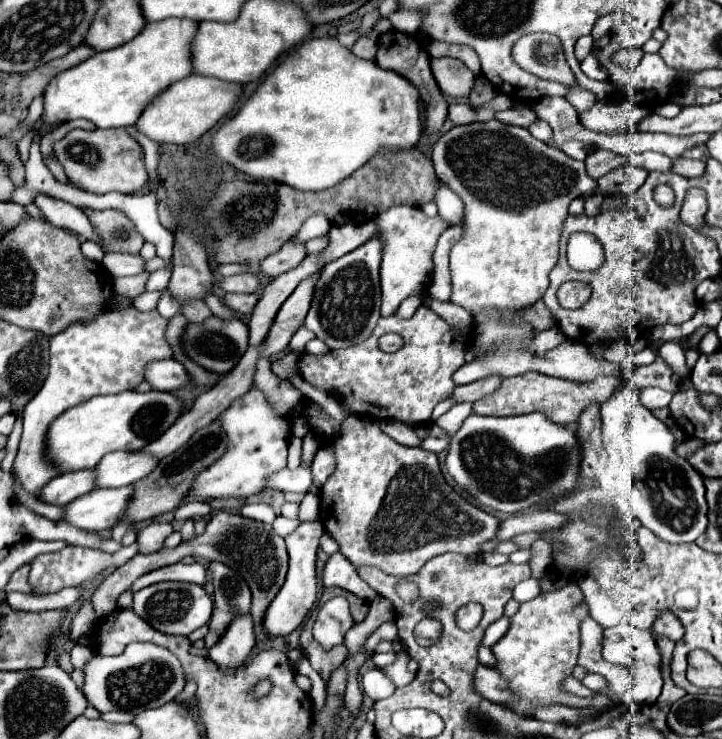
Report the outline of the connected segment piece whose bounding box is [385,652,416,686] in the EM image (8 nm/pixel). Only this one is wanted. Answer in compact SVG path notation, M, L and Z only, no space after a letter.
M401 652L399 660L395 664L391 664L391 666L385 668L385 672L391 676L391 680L395 682L395 686L405 686L414 680L416 675L411 673L407 668L409 660L409 655L406 652Z

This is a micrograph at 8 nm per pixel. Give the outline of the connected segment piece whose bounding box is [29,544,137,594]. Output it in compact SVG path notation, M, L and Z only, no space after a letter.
M131 544L127 548L119 548L115 554L105 554L99 550L89 550L89 548L79 548L79 546L67 546L59 552L51 554L39 554L37 558L31 560L31 572L29 572L29 584L33 586L33 594L53 594L69 586L79 586L83 582L95 580L101 576L105 570L115 570L127 560L131 560L137 554L137 544Z

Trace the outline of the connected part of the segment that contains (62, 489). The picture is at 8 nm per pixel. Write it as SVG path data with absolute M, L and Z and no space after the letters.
M77 470L77 472L65 472L57 478L53 478L41 492L41 500L47 504L65 506L73 502L75 498L93 492L97 474L95 470Z

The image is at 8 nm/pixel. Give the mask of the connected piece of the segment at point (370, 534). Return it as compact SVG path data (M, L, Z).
M349 416L339 436L335 438L337 470L325 482L321 492L319 518L339 546L341 554L355 566L375 566L393 576L415 574L429 558L445 552L461 552L473 556L481 552L481 544L493 540L499 528L499 518L483 512L461 498L443 478L437 454L423 448L397 444L379 428L379 420L365 416Z

